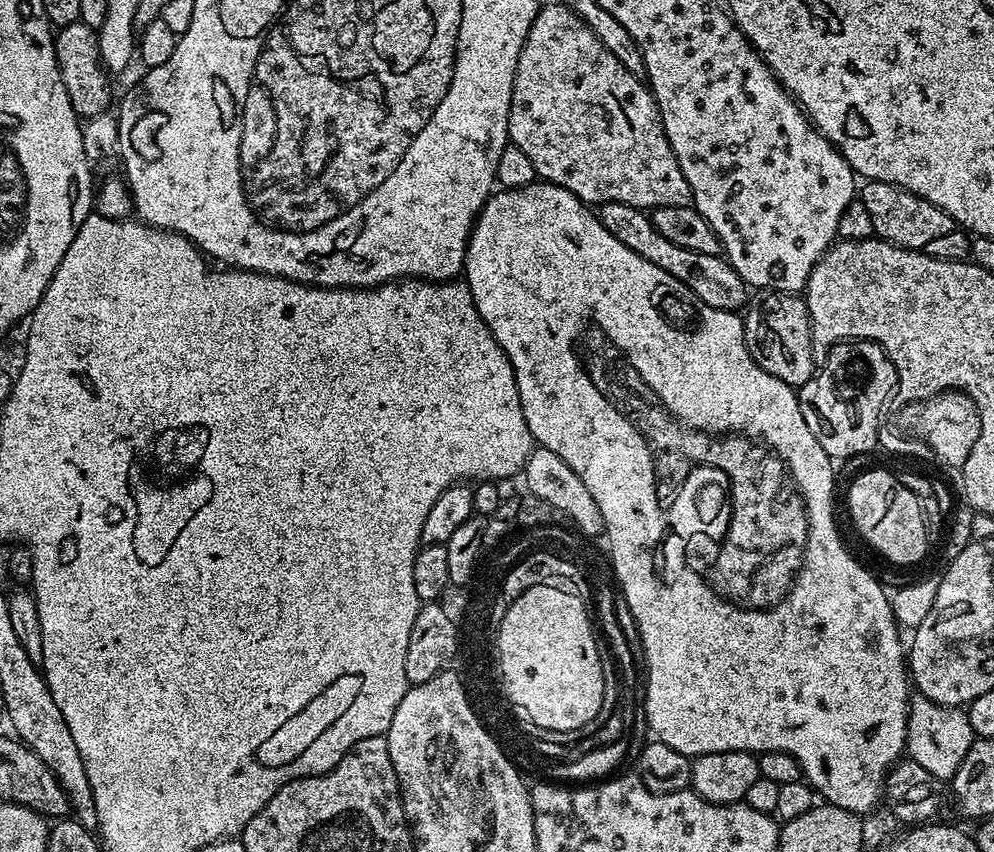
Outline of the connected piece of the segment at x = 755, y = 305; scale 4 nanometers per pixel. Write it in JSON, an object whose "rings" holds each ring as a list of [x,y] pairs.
{"rings":[[[760,290],[751,297],[748,316],[743,317],[744,341],[758,366],[782,382],[799,386],[814,375],[812,340],[814,329],[808,321],[808,305],[800,294]]]}

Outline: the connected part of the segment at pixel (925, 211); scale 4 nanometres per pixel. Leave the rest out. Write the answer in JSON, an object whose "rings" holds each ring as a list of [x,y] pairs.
{"rings":[[[869,180],[859,185],[858,198],[874,221],[875,235],[879,239],[889,240],[898,248],[923,250],[926,242],[954,231],[954,221],[950,214],[946,214],[946,210],[918,198],[913,192],[899,188],[896,184]]]}

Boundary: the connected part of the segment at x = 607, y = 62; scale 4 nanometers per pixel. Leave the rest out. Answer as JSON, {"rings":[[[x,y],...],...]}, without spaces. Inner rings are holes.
{"rings":[[[545,3],[534,18],[527,38],[524,39],[522,54],[518,58],[516,67],[516,77],[512,83],[508,139],[518,146],[518,150],[522,150],[522,154],[526,154],[526,158],[530,158],[530,162],[534,162],[534,170],[541,181],[557,184],[570,190],[570,194],[574,194],[589,206],[599,206],[610,202],[622,202],[626,206],[634,206],[641,210],[651,210],[662,206],[693,206],[690,182],[686,182],[682,174],[682,166],[678,166],[678,158],[666,138],[664,120],[660,117],[660,107],[656,105],[656,99],[652,96],[647,83],[641,77],[630,74],[630,70],[626,70],[626,66],[622,66],[622,62],[618,62],[618,58],[614,58],[614,54],[606,50],[606,46],[596,37],[594,30],[590,30],[590,26],[586,26],[586,22],[578,18],[578,14],[574,14],[574,10],[570,10],[567,3]]]}

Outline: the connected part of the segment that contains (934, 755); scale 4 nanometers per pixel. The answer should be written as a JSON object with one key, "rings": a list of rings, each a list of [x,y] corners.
{"rings":[[[917,695],[911,701],[906,752],[911,760],[918,762],[918,766],[930,770],[930,774],[934,774],[934,778],[945,782],[951,781],[958,766],[962,766],[962,758],[966,758],[973,739],[967,711],[936,704],[921,695]]]}

